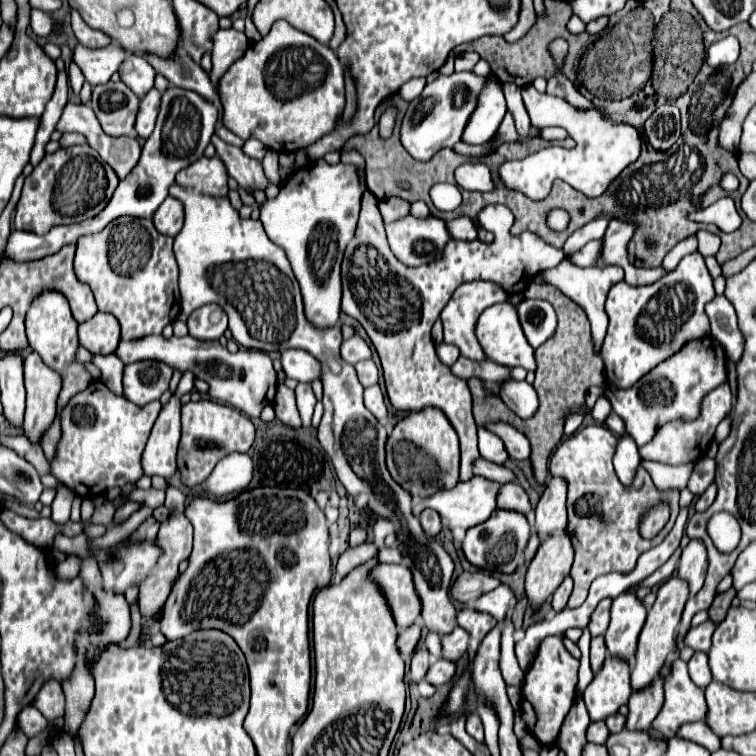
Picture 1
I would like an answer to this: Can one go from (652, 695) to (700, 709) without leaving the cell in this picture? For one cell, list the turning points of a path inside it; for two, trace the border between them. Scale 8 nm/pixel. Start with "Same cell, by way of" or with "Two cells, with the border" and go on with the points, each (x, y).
Two cells, with the border (652, 726), (652, 721), (660, 713), (661, 706), (664, 706), (664, 685), (667, 678), (671, 675), (675, 657)

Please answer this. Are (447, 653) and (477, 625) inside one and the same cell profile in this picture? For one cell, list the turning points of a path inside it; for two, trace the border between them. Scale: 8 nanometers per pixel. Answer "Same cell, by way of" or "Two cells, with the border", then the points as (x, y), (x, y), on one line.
Two cells, with the border (457, 626), (466, 629), (466, 631), (469, 631), (470, 638), (467, 654)

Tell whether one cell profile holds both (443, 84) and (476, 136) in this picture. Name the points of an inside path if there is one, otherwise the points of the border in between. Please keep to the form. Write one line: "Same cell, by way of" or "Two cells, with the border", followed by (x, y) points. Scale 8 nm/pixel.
Two cells, with the border (461, 140), (465, 126), (468, 126), (469, 118), (472, 117), (473, 110), (476, 110), (477, 102), (479, 102), (480, 95), (485, 89), (488, 78)

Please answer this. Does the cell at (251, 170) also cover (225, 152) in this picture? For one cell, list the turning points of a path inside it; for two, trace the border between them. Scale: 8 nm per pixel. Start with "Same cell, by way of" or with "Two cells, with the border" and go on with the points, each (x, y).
Same cell, by way of (237, 165)

